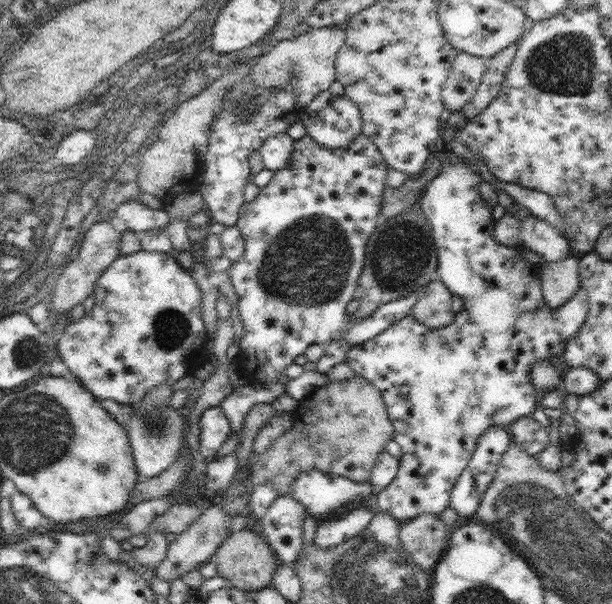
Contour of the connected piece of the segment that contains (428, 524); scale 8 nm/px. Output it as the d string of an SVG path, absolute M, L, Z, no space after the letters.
M423 514L414 518L400 526L399 538L402 545L406 548L406 551L411 555L411 558L428 574L430 583L433 577L433 573L438 563L438 560L443 556L446 548L449 544L450 532L444 522L442 521L442 515L438 514Z

